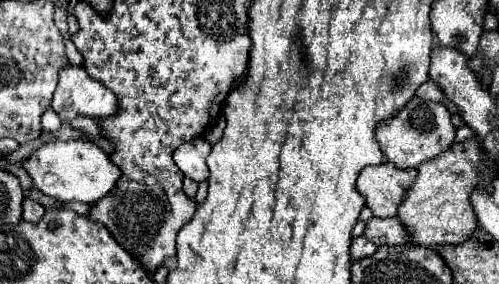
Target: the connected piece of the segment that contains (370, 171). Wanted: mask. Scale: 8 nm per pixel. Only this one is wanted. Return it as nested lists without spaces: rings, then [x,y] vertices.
[[[385,161],[381,165],[365,167],[359,173],[357,191],[365,197],[365,205],[373,211],[373,215],[393,217],[415,175],[415,169],[399,169]]]

